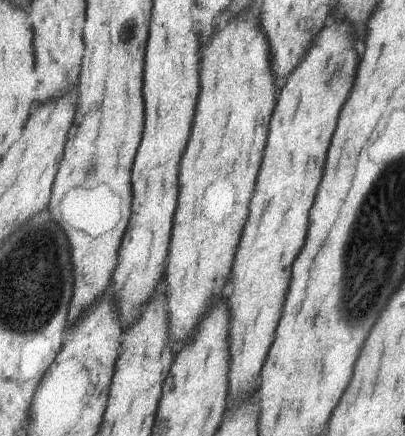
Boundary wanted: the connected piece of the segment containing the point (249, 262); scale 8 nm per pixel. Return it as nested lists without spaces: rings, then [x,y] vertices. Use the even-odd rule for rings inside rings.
[[[343,22],[325,28],[321,36],[311,46],[303,64],[287,78],[285,88],[281,90],[281,98],[277,102],[277,110],[273,112],[271,132],[269,132],[269,146],[265,150],[265,162],[261,166],[261,174],[257,180],[257,194],[253,196],[251,216],[245,226],[245,234],[241,240],[241,250],[237,252],[237,264],[233,266],[233,298],[229,298],[229,306],[233,306],[233,368],[229,370],[229,402],[237,402],[247,398],[259,386],[259,374],[263,370],[263,362],[267,352],[275,340],[277,324],[283,316],[283,306],[289,292],[289,282],[292,281],[291,266],[299,252],[305,246],[307,230],[309,230],[309,212],[315,202],[317,188],[323,178],[327,150],[331,138],[337,130],[341,108],[347,102],[347,96],[355,82],[357,70],[357,44],[351,36],[351,28]],[[341,72],[339,78],[331,78],[331,74]]]

